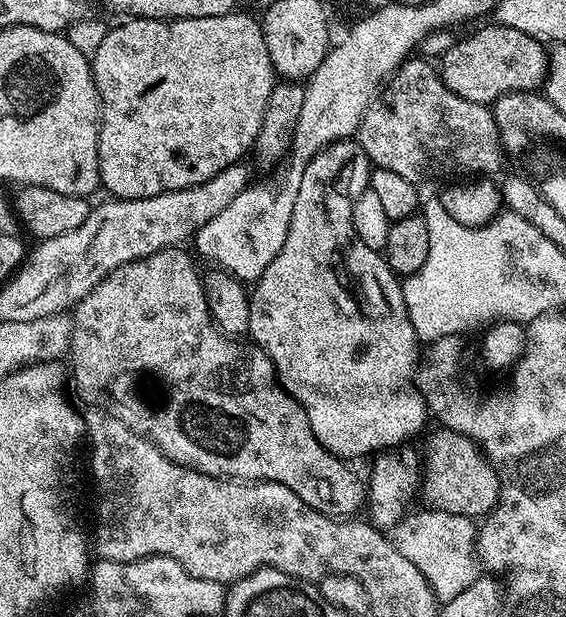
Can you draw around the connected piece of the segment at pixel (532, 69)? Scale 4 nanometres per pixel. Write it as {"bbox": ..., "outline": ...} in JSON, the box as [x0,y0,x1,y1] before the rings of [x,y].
{"bbox":[438,22,549,106],"outline":[[[489,22],[481,32],[465,40],[457,39],[451,48],[447,48],[439,57],[438,71],[444,85],[460,98],[466,98],[466,102],[491,106],[508,92],[537,91],[548,75],[549,55],[549,49],[530,34]]]}

